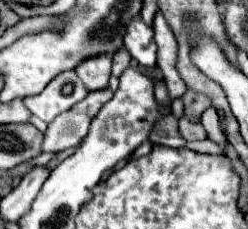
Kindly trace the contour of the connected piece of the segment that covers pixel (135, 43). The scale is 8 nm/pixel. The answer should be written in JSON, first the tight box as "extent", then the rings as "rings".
{"extent":[124,16,156,66],"rings":[[[134,16],[124,34],[124,46],[136,58],[142,66],[156,66],[156,42],[154,42],[154,32],[140,16]]]}

